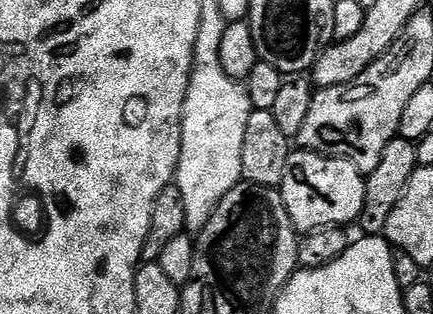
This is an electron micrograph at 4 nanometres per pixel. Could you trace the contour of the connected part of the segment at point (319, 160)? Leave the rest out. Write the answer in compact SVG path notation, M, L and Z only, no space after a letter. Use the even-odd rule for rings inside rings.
M296 149L289 154L286 161L286 173L282 177L278 190L286 205L286 213L297 232L307 233L323 227L347 228L348 223L355 224L362 213L362 205L366 201L365 178L365 172L358 170L354 165L350 165L350 161L335 159L329 155L320 155L316 151Z

